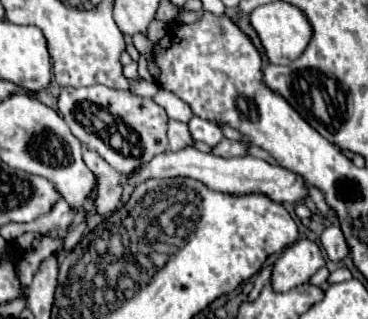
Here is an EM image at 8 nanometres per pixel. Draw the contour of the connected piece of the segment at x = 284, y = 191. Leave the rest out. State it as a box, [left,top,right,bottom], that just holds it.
[128,149,306,203]

